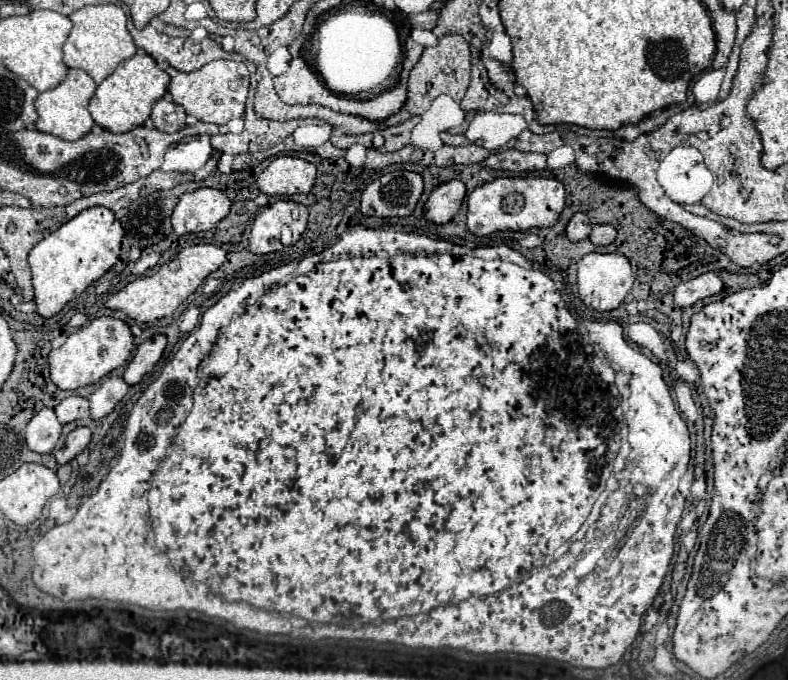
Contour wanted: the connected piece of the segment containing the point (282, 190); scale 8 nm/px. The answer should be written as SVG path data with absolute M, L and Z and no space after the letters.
M276 157L258 177L258 187L262 193L294 195L308 193L316 181L316 167L300 157Z

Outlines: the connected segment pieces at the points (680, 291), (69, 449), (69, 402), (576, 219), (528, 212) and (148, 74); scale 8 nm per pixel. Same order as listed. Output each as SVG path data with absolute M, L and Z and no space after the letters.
M704 273L692 281L680 283L674 289L674 303L678 307L690 307L702 299L718 295L722 291L722 281L716 273Z
M76 427L74 431L68 433L66 445L64 445L60 451L54 453L56 461L62 463L62 465L64 465L64 463L70 463L78 453L82 453L82 451L88 447L90 439L92 439L92 431L90 431L88 427Z
M68 397L64 399L60 405L56 405L56 417L60 423L70 423L70 421L76 421L76 419L82 419L86 417L90 409L90 403L86 397Z
M574 213L574 217L568 221L566 235L570 241L582 241L590 235L590 229L592 229L592 223L590 223L588 215L586 213Z
M498 177L490 183L476 187L468 195L468 199L466 199L466 205L468 205L466 225L468 225L468 231L474 235L488 235L488 233L506 231L506 229L525 232L532 227L552 227L564 209L564 199L566 199L564 185L558 179L552 179L552 177Z
M138 51L134 57L122 61L116 67L116 71L96 87L96 93L88 103L88 111L96 125L100 125L106 131L112 133L132 131L150 117L152 105L166 93L168 83L170 83L168 73L164 73L148 53Z

